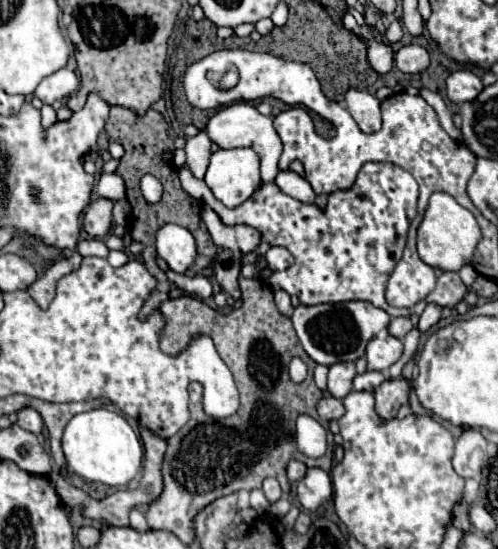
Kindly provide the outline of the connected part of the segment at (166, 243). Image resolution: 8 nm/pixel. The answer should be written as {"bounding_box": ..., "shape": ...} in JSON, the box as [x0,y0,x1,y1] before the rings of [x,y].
{"bounding_box":[157,225,197,273],"shape":[[[165,225],[157,231],[157,255],[165,259],[175,273],[185,273],[197,257],[195,239],[181,225]]]}

